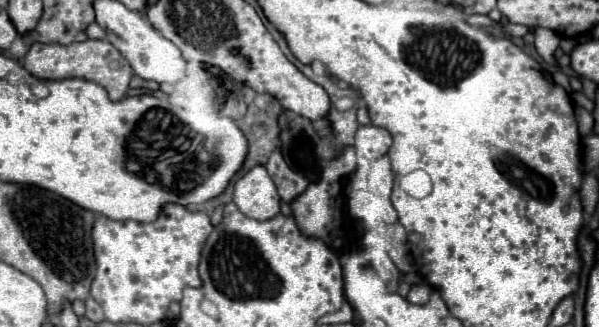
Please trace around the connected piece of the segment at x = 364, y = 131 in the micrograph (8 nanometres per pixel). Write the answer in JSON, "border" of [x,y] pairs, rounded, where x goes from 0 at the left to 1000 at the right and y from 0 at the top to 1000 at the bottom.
{"border":[[[601,385],[594,404],[594,459],[598,471],[604,471],[614,489],[628,489],[634,477],[641,477],[648,465],[654,440],[654,416],[648,398],[634,391],[634,385]]]}

